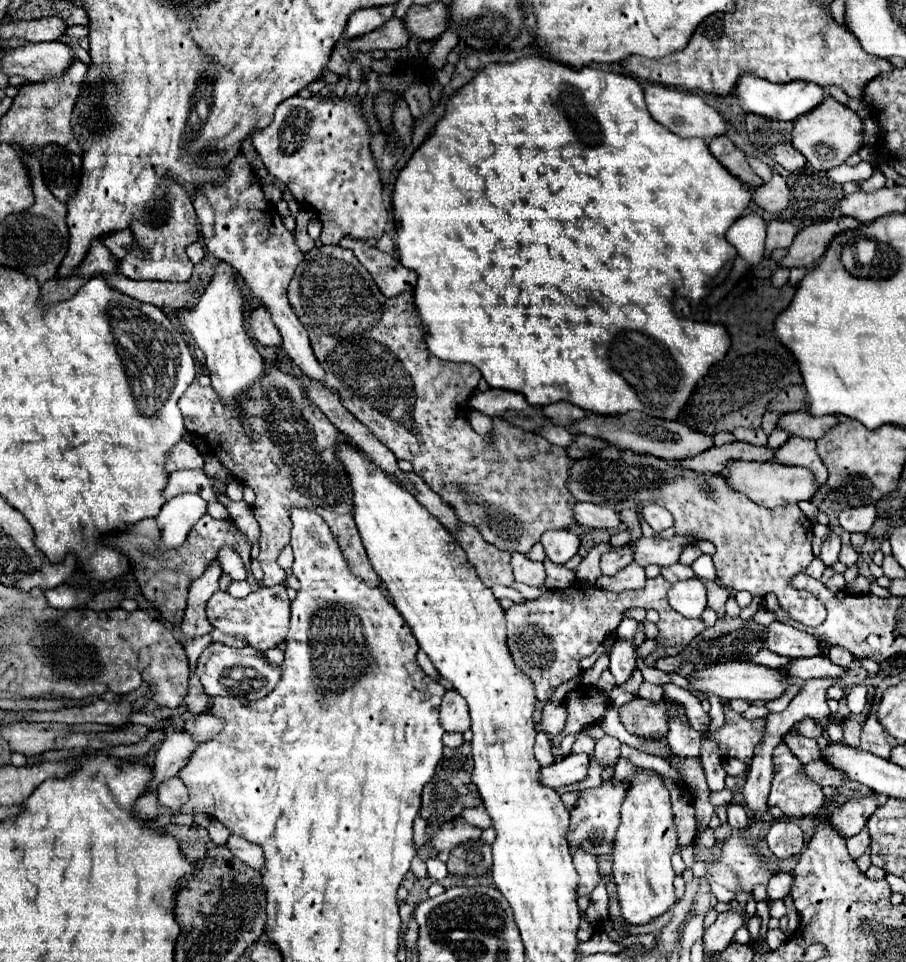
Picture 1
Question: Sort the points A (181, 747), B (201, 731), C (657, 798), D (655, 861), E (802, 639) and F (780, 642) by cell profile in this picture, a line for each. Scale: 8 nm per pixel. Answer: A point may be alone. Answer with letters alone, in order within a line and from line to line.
A
B
C D
E F

